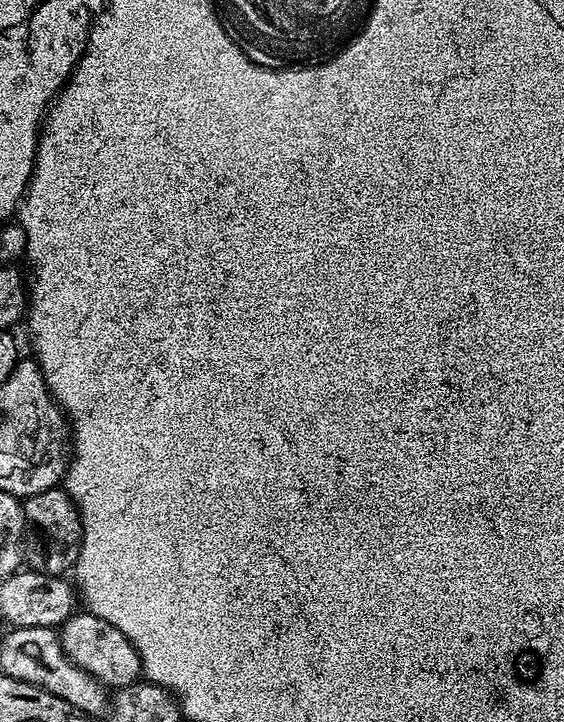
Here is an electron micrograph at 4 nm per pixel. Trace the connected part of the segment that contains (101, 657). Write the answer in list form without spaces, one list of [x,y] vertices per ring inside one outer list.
[[[80,610],[61,624],[58,631],[70,662],[86,670],[86,674],[90,674],[105,688],[109,690],[130,688],[141,679],[138,650],[134,650],[130,638],[126,638],[126,634],[118,630],[118,626],[110,626],[110,622],[90,614],[87,610]]]

